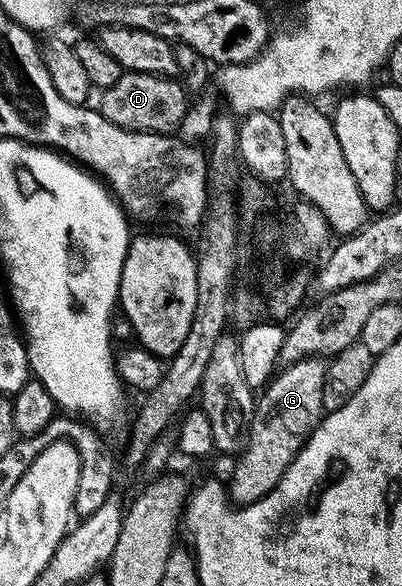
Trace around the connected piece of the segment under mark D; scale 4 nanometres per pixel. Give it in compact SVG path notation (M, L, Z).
M127 71L121 72L118 83L103 90L99 96L100 114L110 123L129 129L131 133L175 134L190 106L189 96L179 80Z

